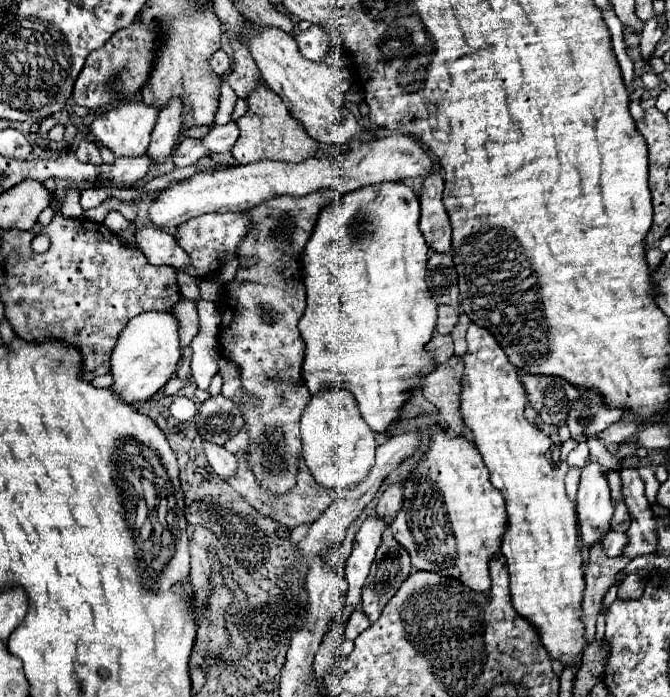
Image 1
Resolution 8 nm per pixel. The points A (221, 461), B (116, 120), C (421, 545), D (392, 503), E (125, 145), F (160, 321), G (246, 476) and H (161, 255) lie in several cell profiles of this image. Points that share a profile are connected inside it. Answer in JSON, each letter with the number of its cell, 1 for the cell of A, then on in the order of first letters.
{"A":1,"B":2,"C":3,"D":4,"E":2,"F":5,"G":6,"H":7}

